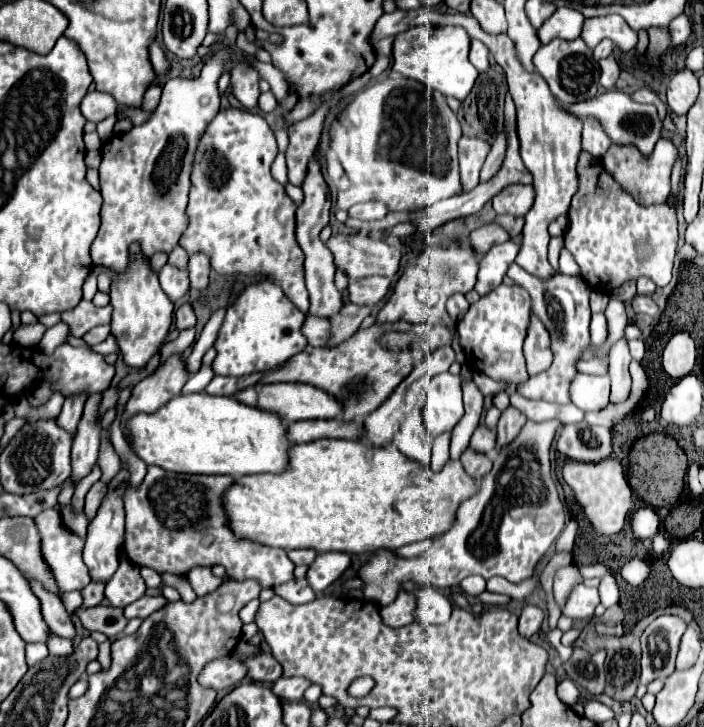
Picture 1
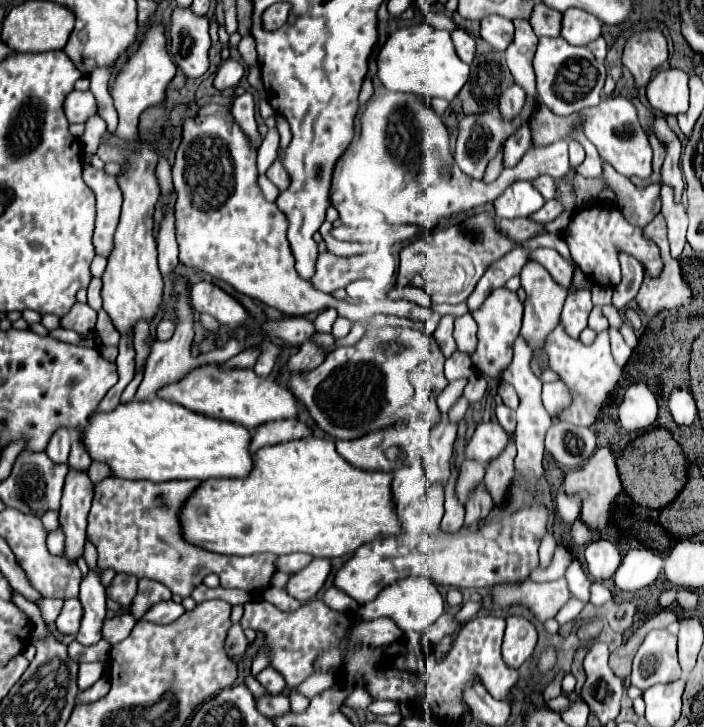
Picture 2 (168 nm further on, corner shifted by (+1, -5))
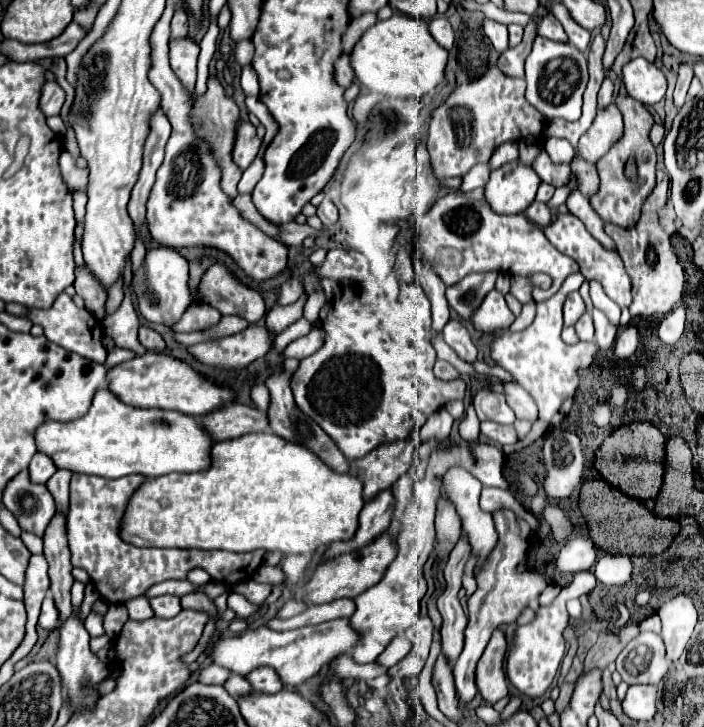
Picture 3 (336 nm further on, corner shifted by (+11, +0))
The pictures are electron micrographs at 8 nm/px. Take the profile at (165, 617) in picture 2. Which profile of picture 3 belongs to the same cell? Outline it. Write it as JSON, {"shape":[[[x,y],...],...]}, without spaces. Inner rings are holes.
{"shape":[[[157,596],[149,600],[157,618],[173,618],[181,612],[181,604],[177,596]]]}

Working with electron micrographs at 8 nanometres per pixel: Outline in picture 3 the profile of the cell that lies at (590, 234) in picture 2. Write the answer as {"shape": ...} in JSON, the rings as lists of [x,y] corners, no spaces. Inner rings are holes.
{"shape":[[[561,212],[561,214],[557,214],[557,218],[555,218],[543,232],[545,232],[547,240],[549,240],[557,250],[561,250],[561,252],[565,252],[567,256],[571,256],[571,258],[577,260],[579,270],[581,270],[581,274],[583,274],[585,278],[599,280],[609,298],[613,298],[619,306],[629,306],[629,302],[631,302],[631,282],[629,282],[629,276],[627,276],[625,268],[621,266],[621,258],[619,258],[617,254],[613,254],[613,252],[607,252],[607,250],[587,232],[585,224],[583,224],[577,216],[569,214],[569,212]]]}

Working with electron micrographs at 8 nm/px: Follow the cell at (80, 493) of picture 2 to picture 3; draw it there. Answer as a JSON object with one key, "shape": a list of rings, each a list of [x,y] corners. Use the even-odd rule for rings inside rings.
{"shape":[[[55,512],[49,526],[43,534],[43,552],[49,562],[49,578],[51,578],[51,594],[61,610],[61,622],[71,614],[71,584],[73,584],[73,564],[71,550],[67,544],[67,514]]]}

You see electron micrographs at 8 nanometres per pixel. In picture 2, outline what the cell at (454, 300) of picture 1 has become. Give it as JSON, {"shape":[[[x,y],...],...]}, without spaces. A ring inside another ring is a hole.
{"shape":[[[469,313],[455,319],[455,331],[453,331],[457,349],[471,355],[477,347],[477,323]]]}

